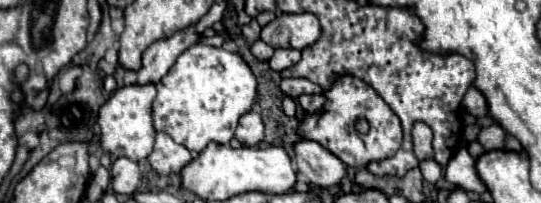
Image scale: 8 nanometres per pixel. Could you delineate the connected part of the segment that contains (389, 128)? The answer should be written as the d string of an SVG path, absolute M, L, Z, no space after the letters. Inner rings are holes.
M340 77L332 89L326 93L328 101L324 109L316 115L310 115L304 119L300 125L300 135L304 139L318 141L324 149L334 153L344 165L348 167L366 167L372 161L384 161L390 159L402 145L402 125L398 115L390 109L390 105L362 79L356 77ZM356 117L366 117L370 123L370 131L366 133L366 143L364 137L356 131L354 123Z

